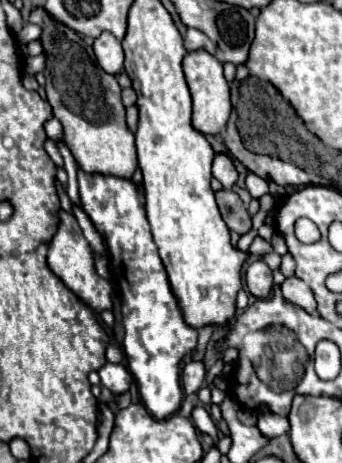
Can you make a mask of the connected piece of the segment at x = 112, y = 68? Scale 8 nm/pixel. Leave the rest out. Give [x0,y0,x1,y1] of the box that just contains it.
[94,32,124,74]

